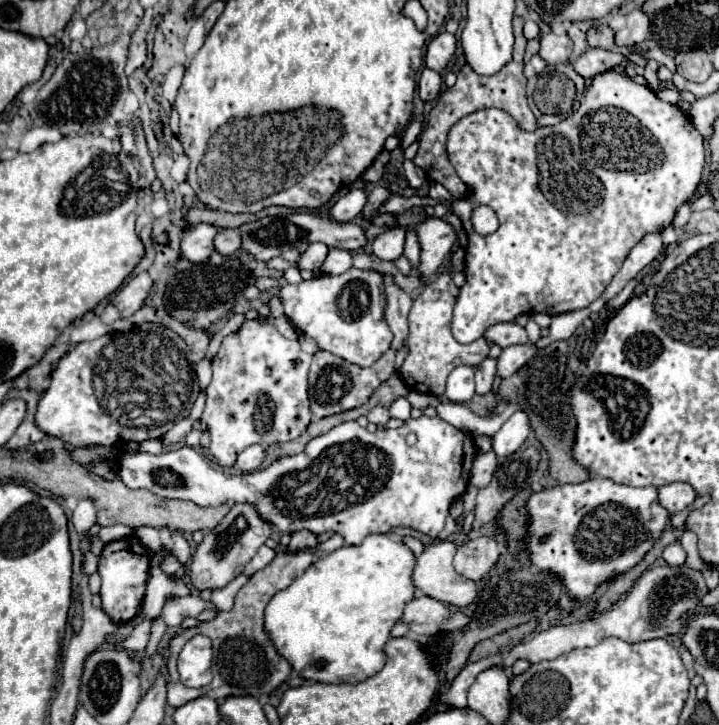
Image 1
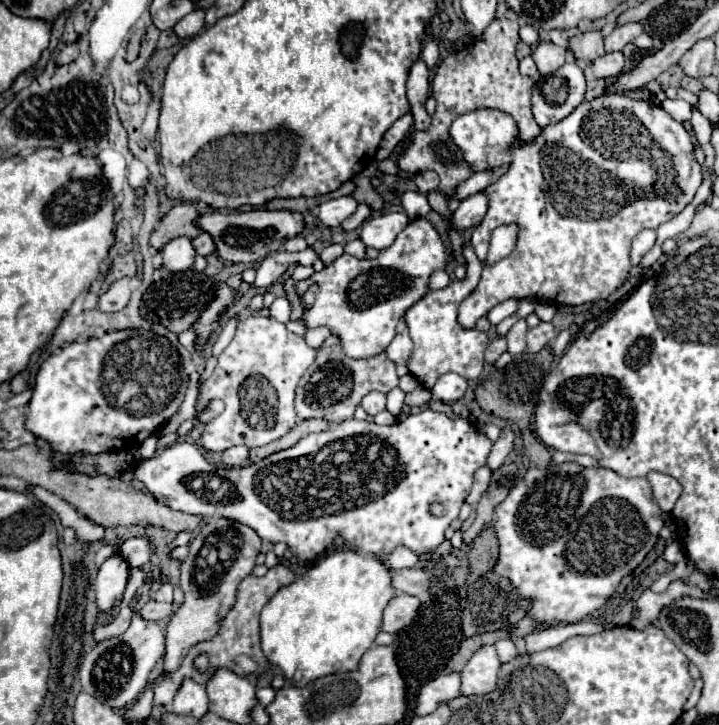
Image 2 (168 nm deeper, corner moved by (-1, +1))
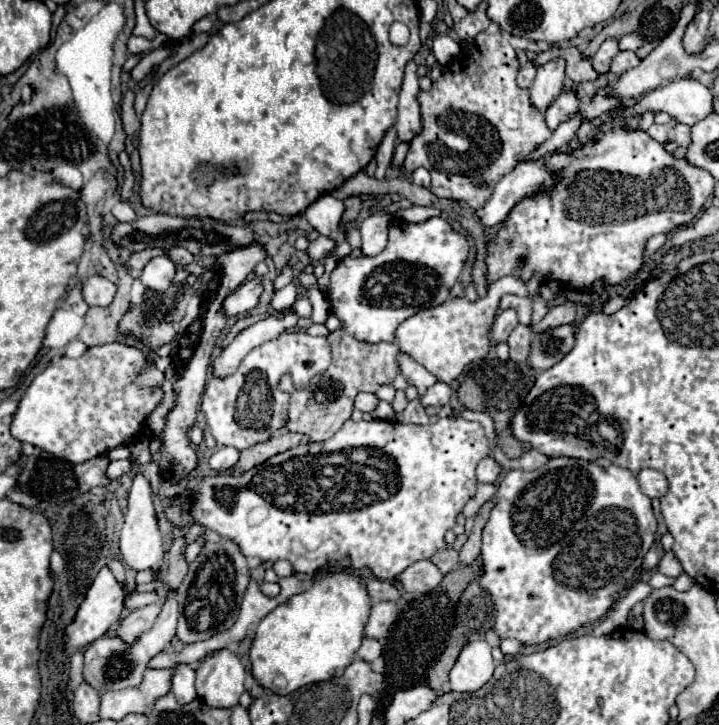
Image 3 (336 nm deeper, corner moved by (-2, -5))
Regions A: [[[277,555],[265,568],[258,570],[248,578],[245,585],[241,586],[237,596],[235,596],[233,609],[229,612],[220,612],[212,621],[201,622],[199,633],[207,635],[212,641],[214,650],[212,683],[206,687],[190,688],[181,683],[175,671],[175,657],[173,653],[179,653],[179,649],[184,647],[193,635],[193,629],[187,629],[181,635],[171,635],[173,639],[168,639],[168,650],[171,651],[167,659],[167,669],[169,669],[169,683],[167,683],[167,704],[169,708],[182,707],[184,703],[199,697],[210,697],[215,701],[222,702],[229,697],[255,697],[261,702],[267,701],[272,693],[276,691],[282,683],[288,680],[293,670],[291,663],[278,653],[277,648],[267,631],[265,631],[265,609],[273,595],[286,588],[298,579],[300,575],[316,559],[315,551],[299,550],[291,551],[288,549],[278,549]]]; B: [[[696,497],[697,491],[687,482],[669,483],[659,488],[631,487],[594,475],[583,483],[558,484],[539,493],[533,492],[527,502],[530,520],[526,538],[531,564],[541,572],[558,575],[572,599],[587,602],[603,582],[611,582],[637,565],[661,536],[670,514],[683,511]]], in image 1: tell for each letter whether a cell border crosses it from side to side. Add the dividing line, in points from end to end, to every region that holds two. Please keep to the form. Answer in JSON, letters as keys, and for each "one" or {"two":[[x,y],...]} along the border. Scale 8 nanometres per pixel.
{"A":"one","B":{"two":[[658,488],[658,501],[669,514]]}}

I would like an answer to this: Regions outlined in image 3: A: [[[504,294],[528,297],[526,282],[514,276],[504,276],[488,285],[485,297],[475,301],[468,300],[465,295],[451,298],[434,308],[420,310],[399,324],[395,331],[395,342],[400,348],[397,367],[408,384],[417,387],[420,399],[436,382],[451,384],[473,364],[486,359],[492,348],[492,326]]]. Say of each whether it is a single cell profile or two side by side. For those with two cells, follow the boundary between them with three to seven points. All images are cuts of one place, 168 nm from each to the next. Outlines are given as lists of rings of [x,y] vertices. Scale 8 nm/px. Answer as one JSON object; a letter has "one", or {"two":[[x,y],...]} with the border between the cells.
{"A":{"two":[[400,351],[407,352],[421,363],[438,381]]}}

